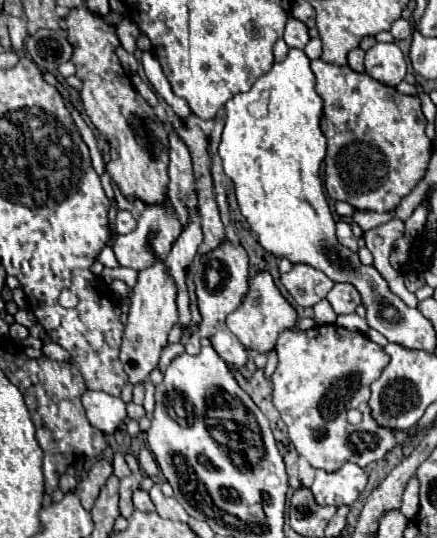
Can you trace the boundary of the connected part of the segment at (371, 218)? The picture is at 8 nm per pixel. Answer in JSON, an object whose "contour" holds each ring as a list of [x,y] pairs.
{"contour":[[[356,210],[355,213],[349,218],[341,217],[340,220],[346,221],[348,223],[355,222],[360,226],[361,229],[372,229],[372,227],[378,227],[378,225],[382,225],[382,223],[390,221],[390,219],[392,219],[394,216],[394,211],[379,214],[369,211]]]}

